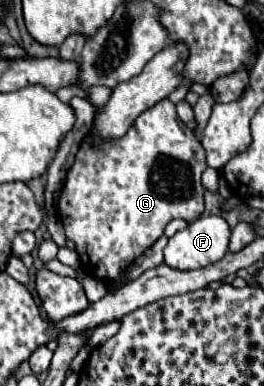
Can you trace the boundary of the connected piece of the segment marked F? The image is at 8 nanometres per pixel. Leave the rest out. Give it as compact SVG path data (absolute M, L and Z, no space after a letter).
M201 216L195 222L191 222L185 230L169 238L169 244L165 246L165 264L177 270L197 270L207 264L213 264L221 260L221 256L225 256L229 236L231 228L223 216Z

